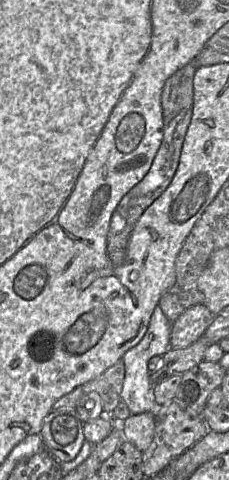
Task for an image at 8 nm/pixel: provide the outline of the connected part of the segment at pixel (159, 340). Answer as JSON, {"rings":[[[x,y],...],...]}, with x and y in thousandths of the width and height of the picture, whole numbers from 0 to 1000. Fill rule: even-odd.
{"rings":[[[686,635],[659,658],[633,698],[594,721],[559,729],[537,742],[546,785],[528,831],[550,840],[576,865],[655,858],[681,867],[694,858],[703,846],[677,833],[672,804],[664,804],[655,794],[646,754],[672,742],[712,742],[747,725],[747,683],[751,675]]]}

